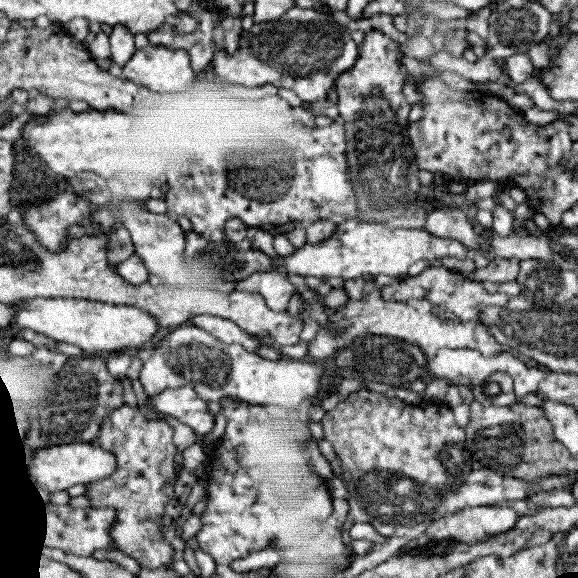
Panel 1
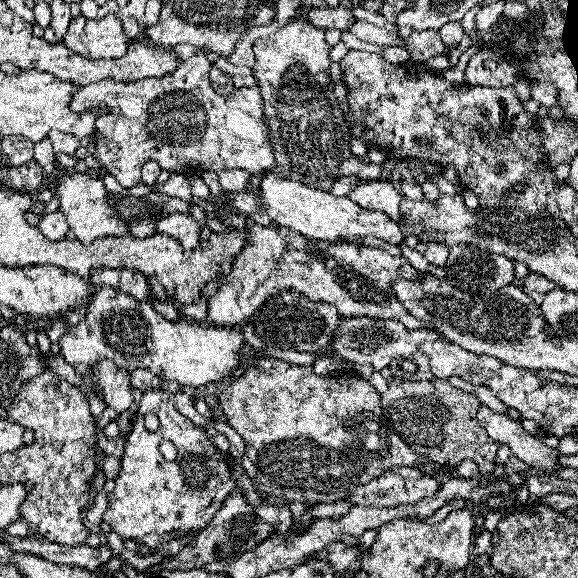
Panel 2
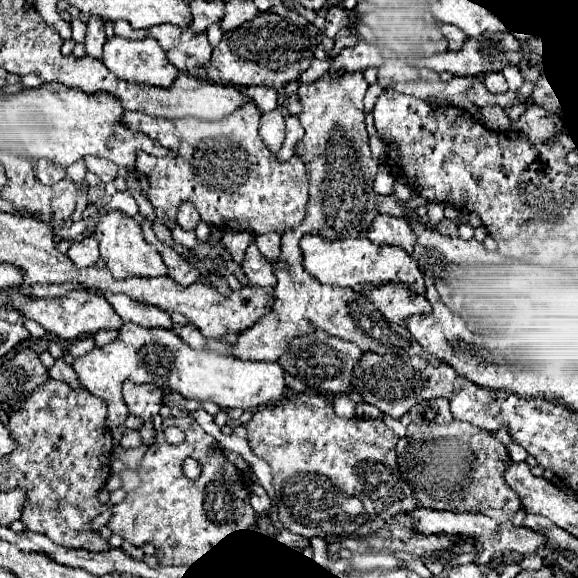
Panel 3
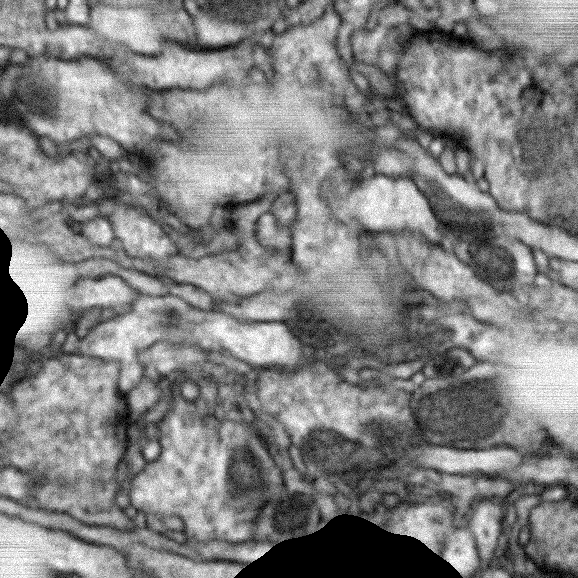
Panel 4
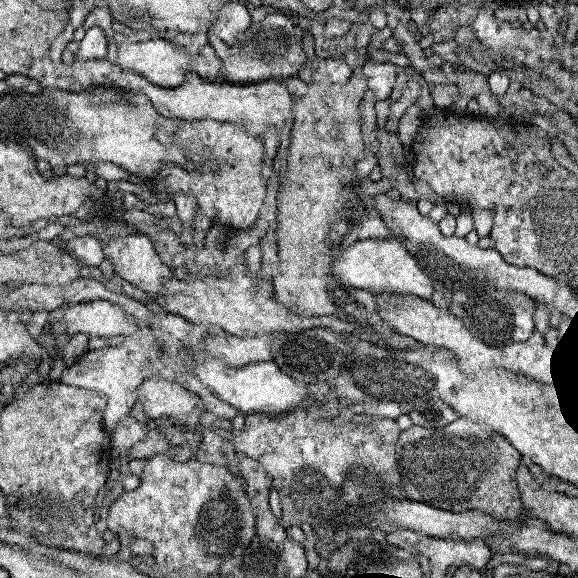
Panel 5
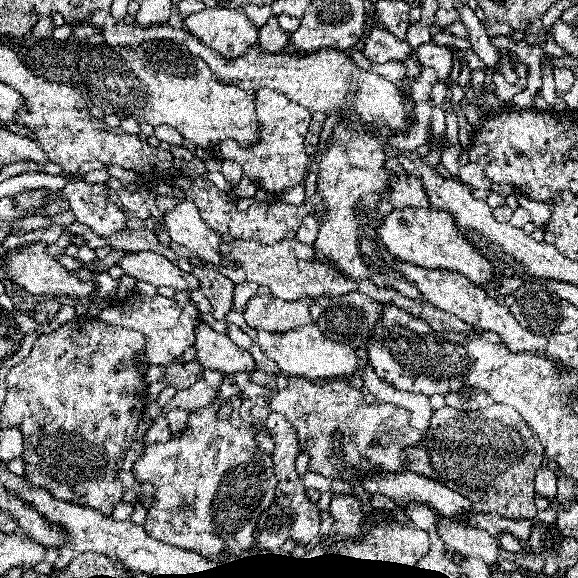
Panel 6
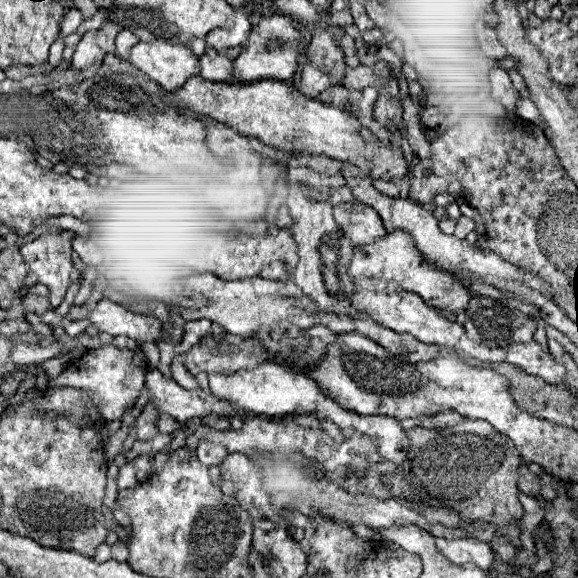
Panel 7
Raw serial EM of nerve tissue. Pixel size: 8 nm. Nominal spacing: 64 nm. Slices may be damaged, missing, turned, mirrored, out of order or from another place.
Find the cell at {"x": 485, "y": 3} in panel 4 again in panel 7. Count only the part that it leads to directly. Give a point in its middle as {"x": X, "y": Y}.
{"x": 502, "y": 91}

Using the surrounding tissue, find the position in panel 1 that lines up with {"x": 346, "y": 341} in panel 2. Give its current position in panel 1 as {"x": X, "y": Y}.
{"x": 431, "y": 371}

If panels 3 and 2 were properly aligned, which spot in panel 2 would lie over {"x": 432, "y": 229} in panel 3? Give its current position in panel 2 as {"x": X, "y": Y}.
{"x": 411, "y": 189}

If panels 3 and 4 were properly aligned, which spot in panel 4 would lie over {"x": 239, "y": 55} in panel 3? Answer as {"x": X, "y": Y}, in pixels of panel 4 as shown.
{"x": 215, "y": 19}

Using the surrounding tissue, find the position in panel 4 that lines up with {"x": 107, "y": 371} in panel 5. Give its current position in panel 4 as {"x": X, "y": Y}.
{"x": 119, "y": 337}

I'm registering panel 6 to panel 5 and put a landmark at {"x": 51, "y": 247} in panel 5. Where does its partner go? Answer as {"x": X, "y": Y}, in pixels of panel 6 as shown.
{"x": 97, "y": 191}

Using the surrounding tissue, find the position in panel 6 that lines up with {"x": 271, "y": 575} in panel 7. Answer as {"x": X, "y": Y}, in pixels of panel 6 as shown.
{"x": 284, "y": 538}

